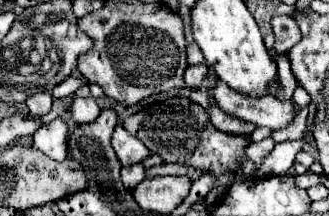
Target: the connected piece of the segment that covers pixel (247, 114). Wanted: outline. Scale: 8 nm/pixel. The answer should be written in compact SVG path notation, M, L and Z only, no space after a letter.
M214 86L208 90L208 96L222 108L226 114L236 116L244 122L252 122L254 126L268 126L268 128L284 128L296 116L292 102L280 102L274 96L266 98L246 98L230 90L230 86Z

